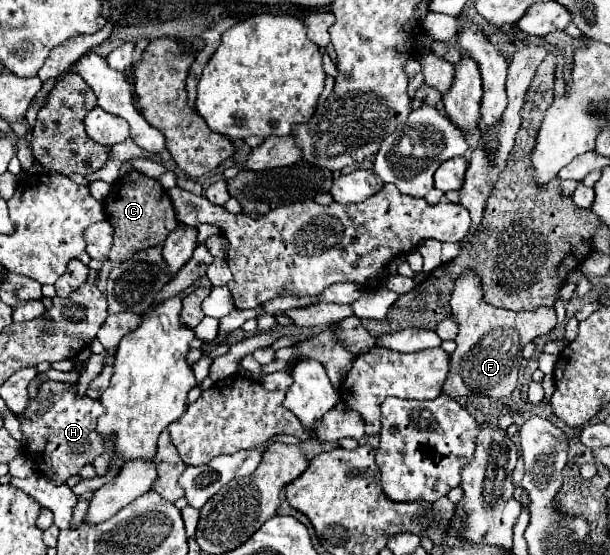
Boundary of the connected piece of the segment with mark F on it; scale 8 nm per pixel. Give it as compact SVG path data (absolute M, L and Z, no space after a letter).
M467 268L457 280L451 294L451 310L459 322L459 334L455 338L457 350L451 356L451 370L445 380L443 392L461 398L465 394L485 394L491 398L505 398L515 390L517 372L521 366L521 350L527 342L549 332L557 324L557 312L553 306L535 308L527 312L511 312L495 308L483 298L481 276Z

